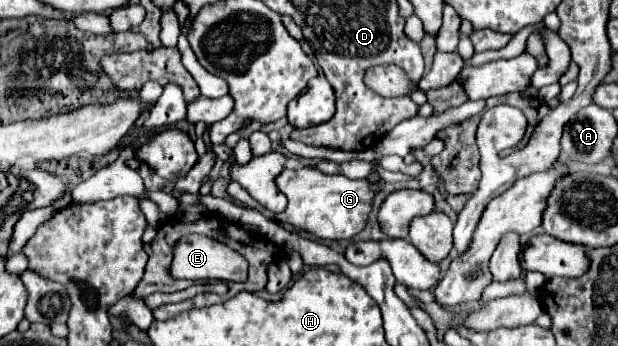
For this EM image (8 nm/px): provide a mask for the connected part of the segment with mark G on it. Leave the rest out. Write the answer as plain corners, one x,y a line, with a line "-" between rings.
301,167
301,169
285,169
283,173
279,173
279,177
275,179
279,191
287,197
287,207
283,213
271,213
267,209
263,209
237,181
231,181
227,185
227,193
231,199
239,201
243,207
251,207
261,211
267,219
271,221
279,221
279,223
289,223
301,231
309,231
319,239
351,239
353,235
357,235
365,223
367,223
367,215
371,211
371,203
375,193
379,191
379,185
371,187
367,181
363,179
347,179
343,175
325,175
313,167

